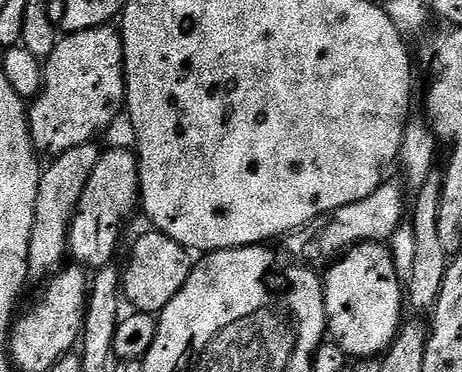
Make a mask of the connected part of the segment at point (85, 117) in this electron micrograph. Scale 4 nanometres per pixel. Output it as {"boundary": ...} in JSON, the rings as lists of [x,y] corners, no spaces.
{"boundary":[[[105,26],[103,28],[91,28],[90,30],[82,30],[81,32],[67,33],[63,38],[57,39],[56,48],[52,51],[42,64],[42,79],[40,82],[40,92],[27,105],[28,109],[28,130],[32,135],[32,145],[35,146],[37,153],[52,152],[51,154],[59,154],[66,150],[74,150],[74,146],[89,144],[95,141],[99,132],[104,132],[116,120],[116,115],[121,115],[122,109],[126,104],[126,93],[124,90],[124,44],[120,41],[119,31],[115,27]]]}

